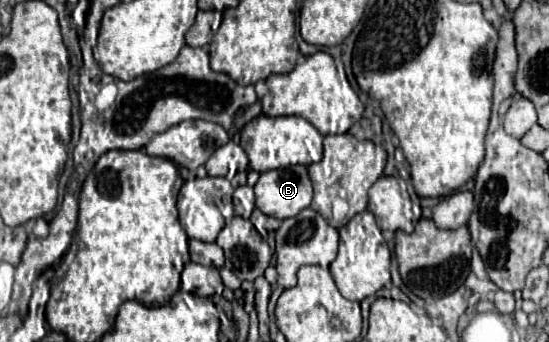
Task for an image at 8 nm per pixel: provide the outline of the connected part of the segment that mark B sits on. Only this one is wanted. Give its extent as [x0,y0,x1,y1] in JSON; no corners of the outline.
[253,165,313,219]

